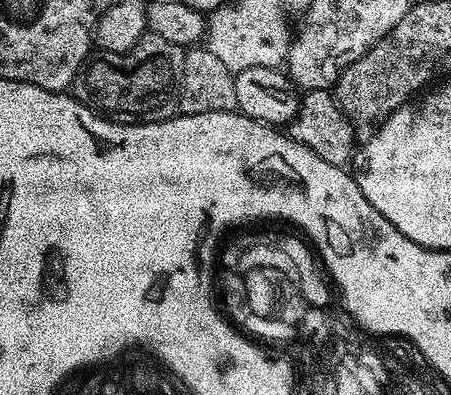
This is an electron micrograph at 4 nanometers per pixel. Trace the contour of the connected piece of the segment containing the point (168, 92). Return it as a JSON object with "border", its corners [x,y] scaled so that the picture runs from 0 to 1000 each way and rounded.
{"border":[[[335,81],[288,122],[288,132],[213,132],[173,172],[169,200],[160,205],[155,235],[186,268],[211,271],[224,291],[253,294],[255,306],[290,314],[295,309],[366,309],[392,286],[399,266],[399,195],[408,159],[408,127]]]}

